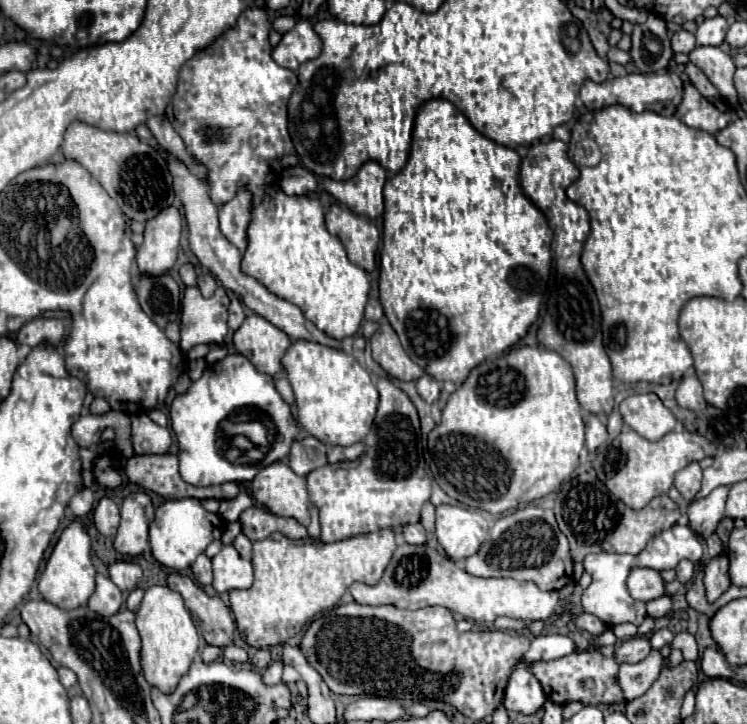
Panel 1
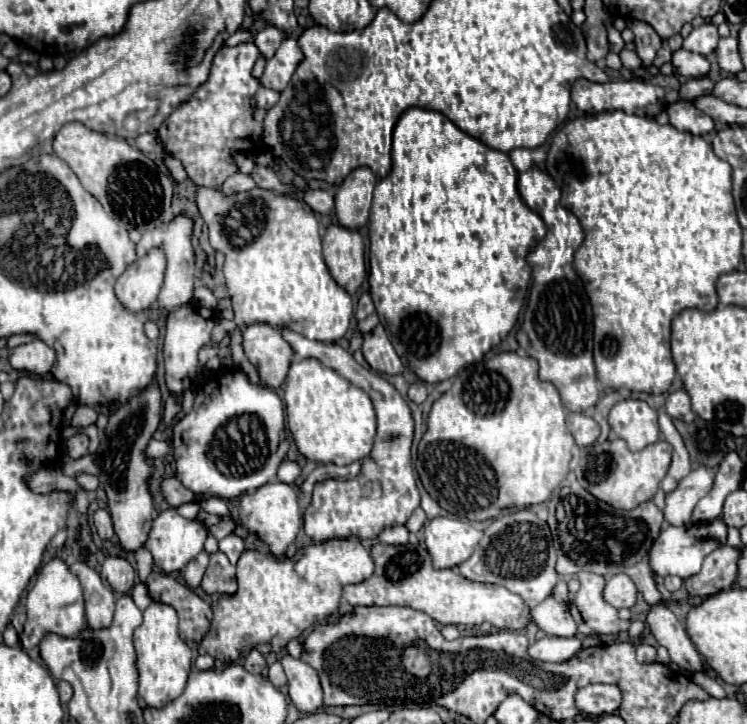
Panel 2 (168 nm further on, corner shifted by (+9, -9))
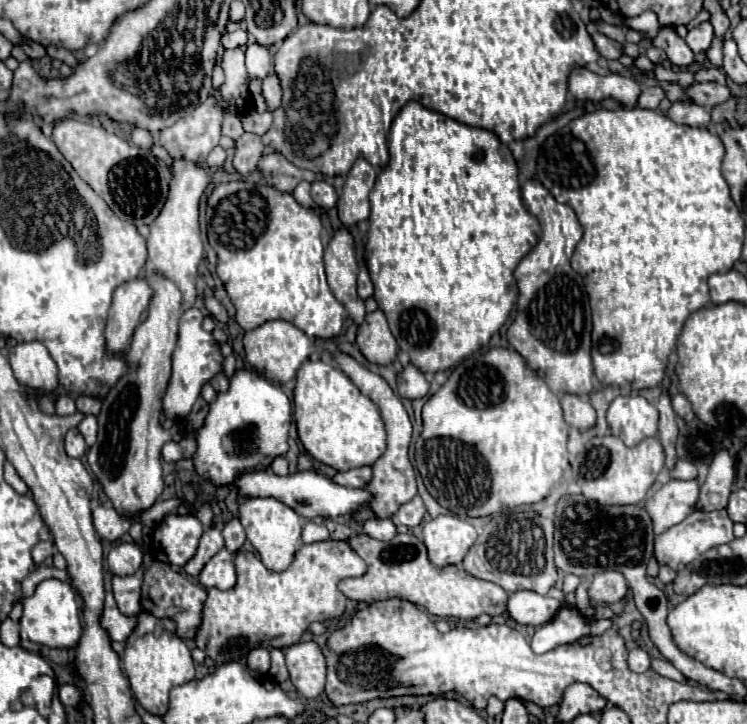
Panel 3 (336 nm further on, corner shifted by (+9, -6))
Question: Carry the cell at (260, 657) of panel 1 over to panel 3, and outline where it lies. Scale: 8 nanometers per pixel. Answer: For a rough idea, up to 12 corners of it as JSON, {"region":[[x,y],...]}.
{"region":[[256,648],[248,654],[248,668],[268,674],[270,652]]}

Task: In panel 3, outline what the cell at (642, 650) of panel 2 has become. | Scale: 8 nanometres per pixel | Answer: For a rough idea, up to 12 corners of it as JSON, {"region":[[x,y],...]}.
{"region":[[634,648],[628,654],[628,668],[632,672],[646,672],[650,656]]}

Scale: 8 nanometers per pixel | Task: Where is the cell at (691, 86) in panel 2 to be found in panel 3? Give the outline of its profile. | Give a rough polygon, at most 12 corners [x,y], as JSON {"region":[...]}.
{"region":[[700,68],[696,82],[726,84],[726,74],[720,68]]}

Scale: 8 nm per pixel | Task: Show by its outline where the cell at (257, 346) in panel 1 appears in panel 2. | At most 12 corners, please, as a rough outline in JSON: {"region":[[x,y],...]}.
{"region":[[242,329],[242,347],[270,389],[280,389],[294,359],[280,329]]}

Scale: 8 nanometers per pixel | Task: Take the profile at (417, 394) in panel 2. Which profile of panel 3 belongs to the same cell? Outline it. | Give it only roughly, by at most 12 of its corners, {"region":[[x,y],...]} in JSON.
{"region":[[414,364],[398,374],[398,394],[408,400],[428,394],[428,382]]}

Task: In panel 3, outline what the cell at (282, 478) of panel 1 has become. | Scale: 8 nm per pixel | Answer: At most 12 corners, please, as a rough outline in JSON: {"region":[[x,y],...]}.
{"region":[[276,498],[240,502],[266,568],[282,572],[302,544],[300,516]]}

